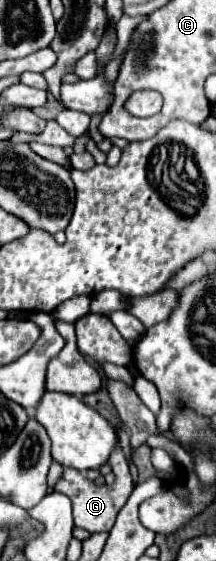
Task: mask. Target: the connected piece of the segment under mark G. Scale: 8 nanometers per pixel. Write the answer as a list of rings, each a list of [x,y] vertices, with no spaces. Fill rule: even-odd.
[[[121,448],[111,454],[111,466],[113,466],[113,474],[115,474],[113,486],[107,486],[107,484],[105,486],[95,486],[89,478],[85,478],[83,472],[73,470],[73,468],[65,468],[61,480],[55,486],[57,492],[71,498],[75,526],[79,526],[87,532],[109,532],[115,524],[117,512],[123,508],[129,494],[133,492],[133,478],[129,474],[129,466],[127,466],[127,460],[125,460],[125,454],[123,454]]]

